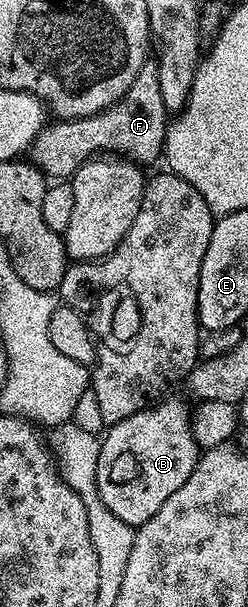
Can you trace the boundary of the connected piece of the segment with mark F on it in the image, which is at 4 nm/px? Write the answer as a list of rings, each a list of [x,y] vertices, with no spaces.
[[[146,62],[135,74],[135,82],[119,102],[95,116],[80,116],[74,120],[46,123],[28,148],[31,163],[49,178],[71,178],[87,161],[102,154],[128,158],[138,166],[162,159],[165,150],[167,113],[163,94],[159,94],[159,74],[156,63]]]

